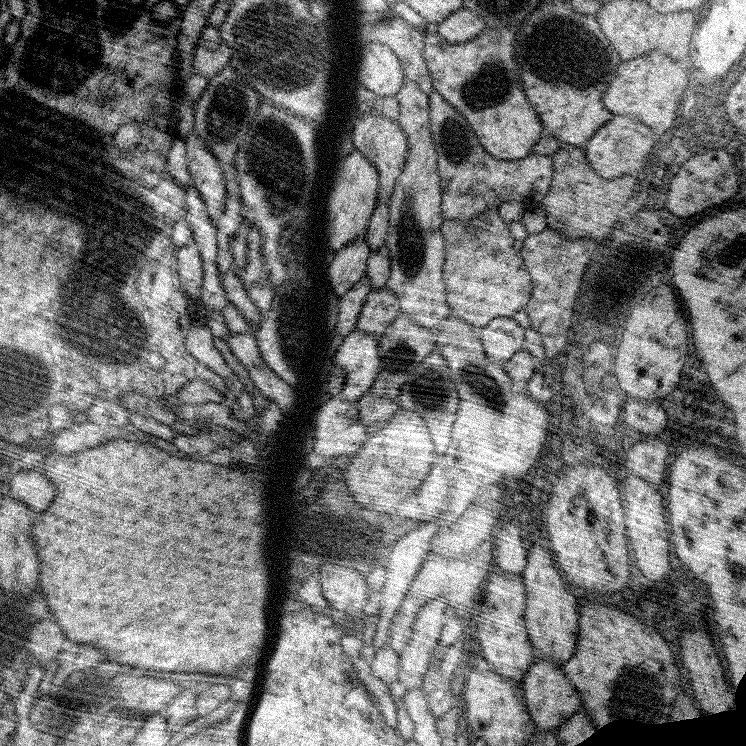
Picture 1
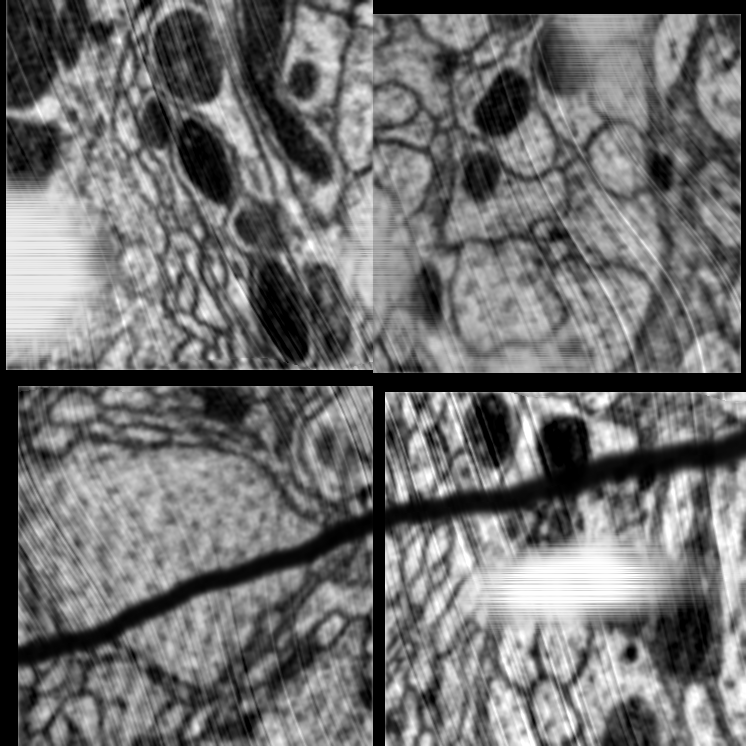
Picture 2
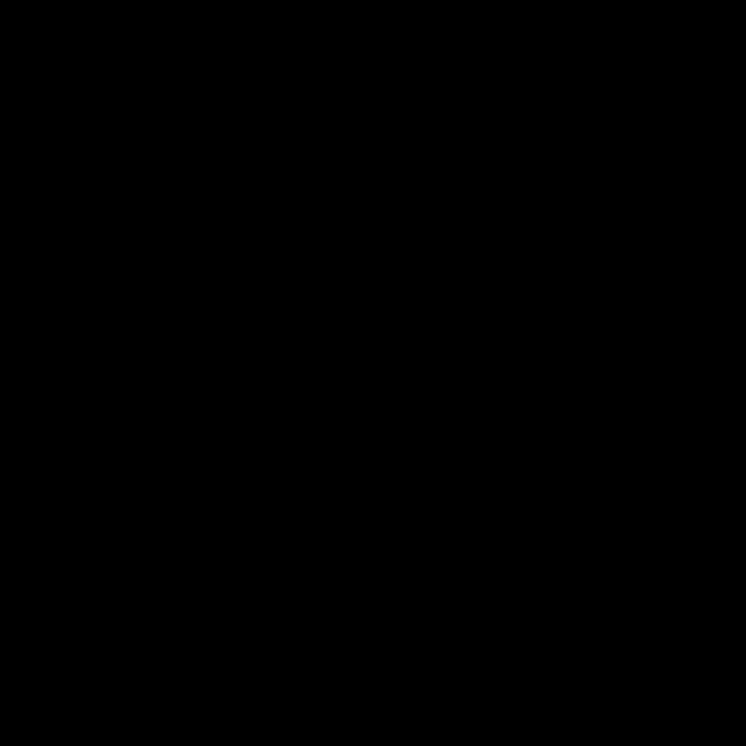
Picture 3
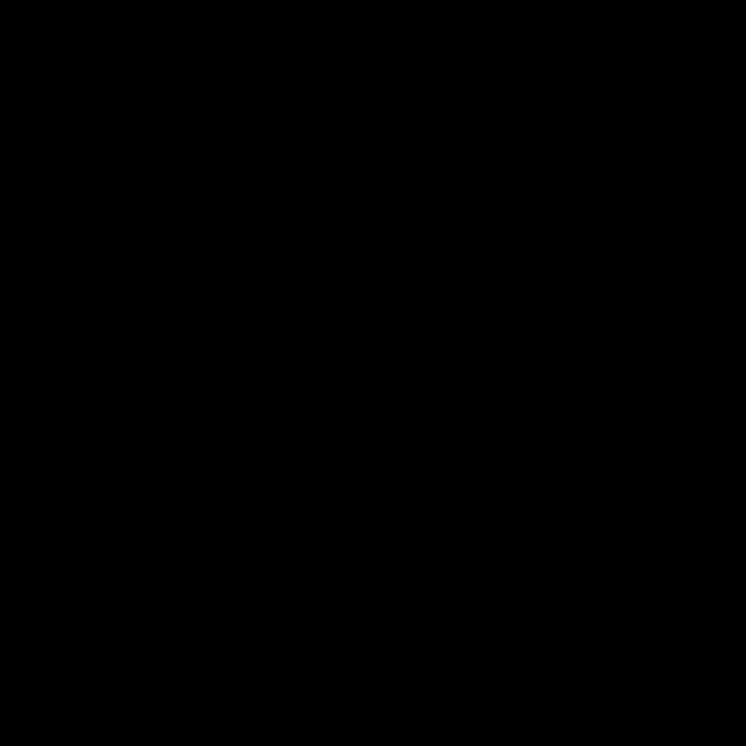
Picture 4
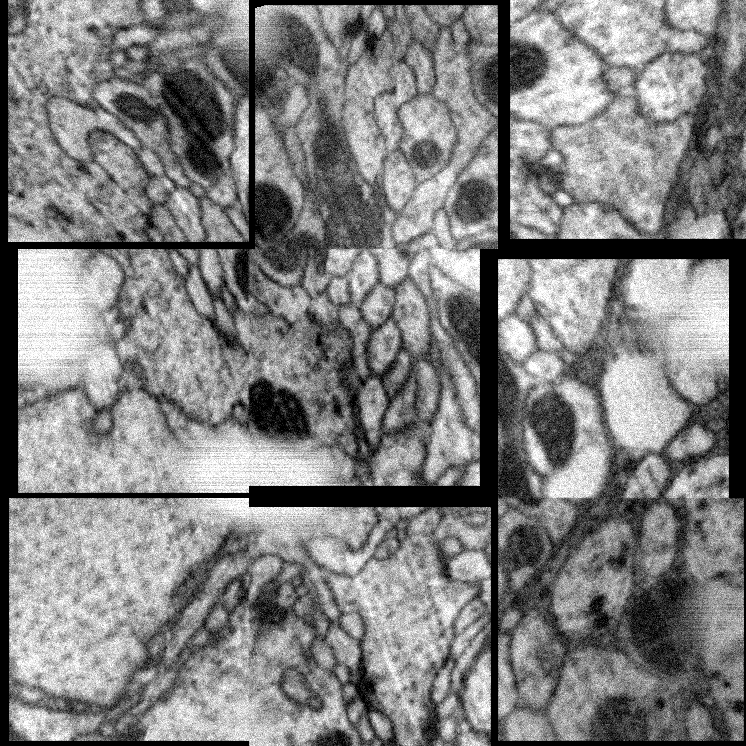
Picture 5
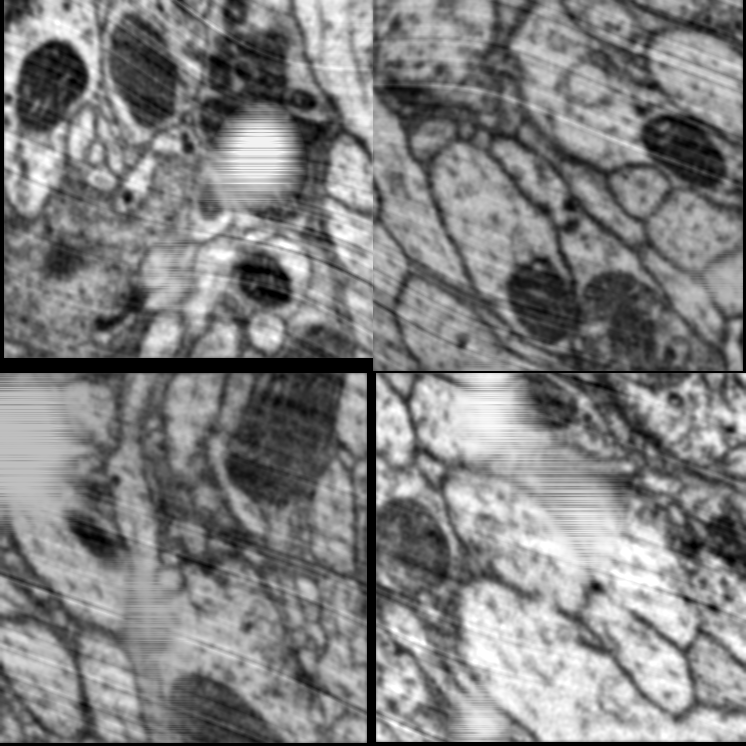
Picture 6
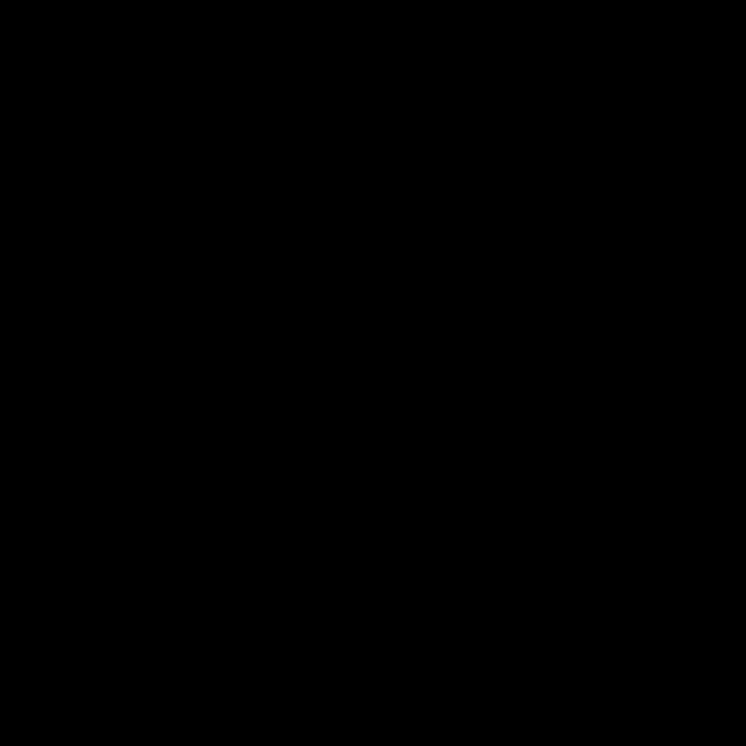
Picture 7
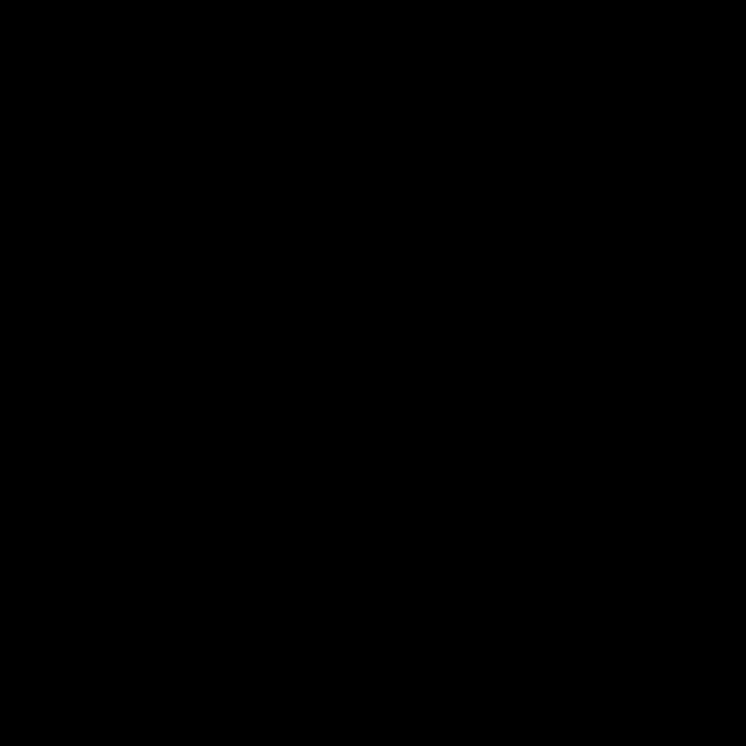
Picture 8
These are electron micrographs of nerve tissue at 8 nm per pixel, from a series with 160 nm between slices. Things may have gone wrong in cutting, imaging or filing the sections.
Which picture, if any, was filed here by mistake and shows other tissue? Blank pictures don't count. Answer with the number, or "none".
6

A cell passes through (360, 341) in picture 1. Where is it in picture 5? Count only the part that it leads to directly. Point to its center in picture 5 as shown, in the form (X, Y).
(384, 344)

